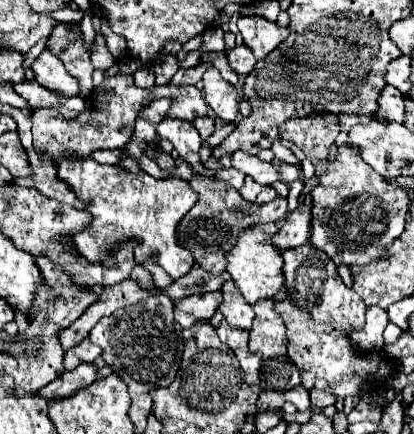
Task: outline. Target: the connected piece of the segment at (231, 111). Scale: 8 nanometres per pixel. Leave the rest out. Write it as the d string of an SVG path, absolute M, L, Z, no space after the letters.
M208 68L204 72L204 100L214 110L214 114L224 122L234 122L238 116L238 92L232 84L222 80L216 68Z

